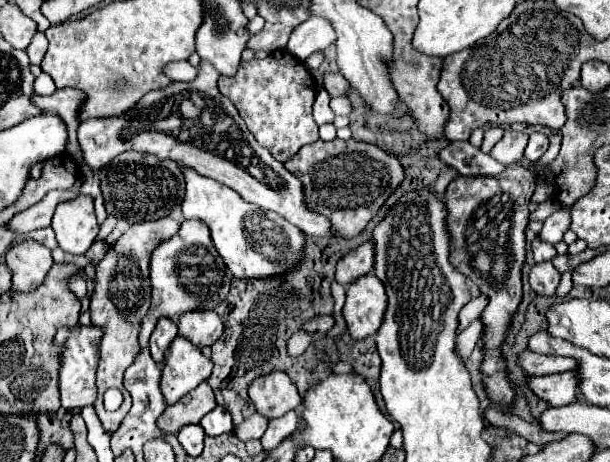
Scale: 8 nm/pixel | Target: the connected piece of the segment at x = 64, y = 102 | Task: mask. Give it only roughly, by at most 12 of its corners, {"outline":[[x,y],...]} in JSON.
{"outline":[[61,89],[33,103],[67,123],[65,152],[78,166],[83,156],[77,141],[85,93]]}

